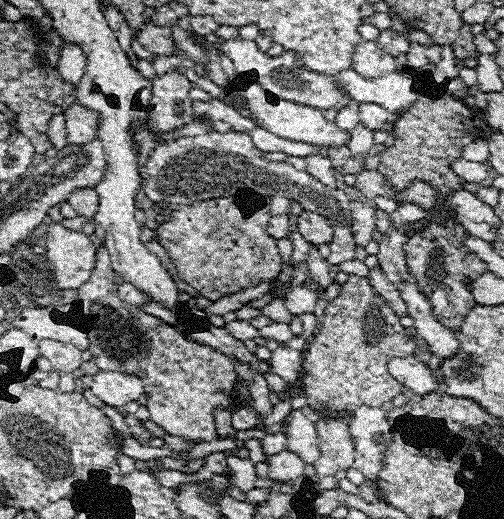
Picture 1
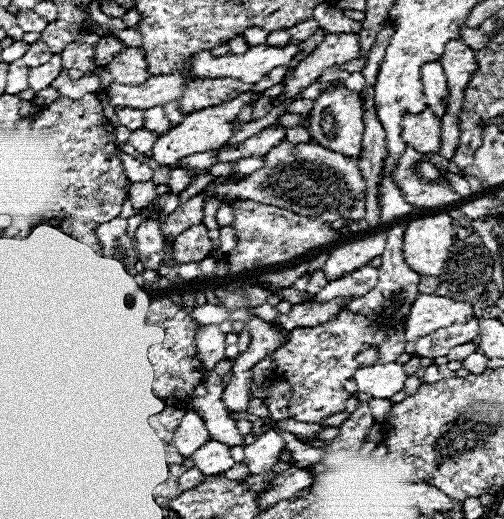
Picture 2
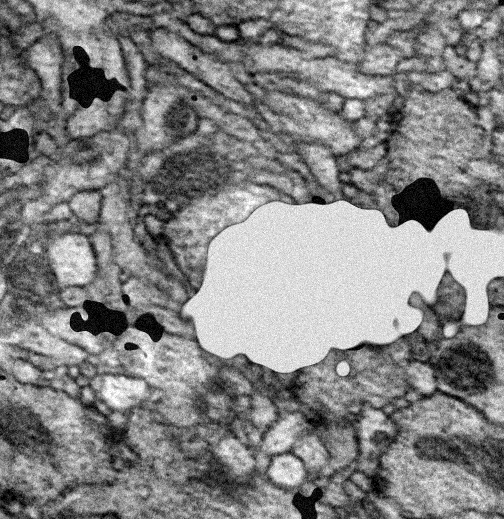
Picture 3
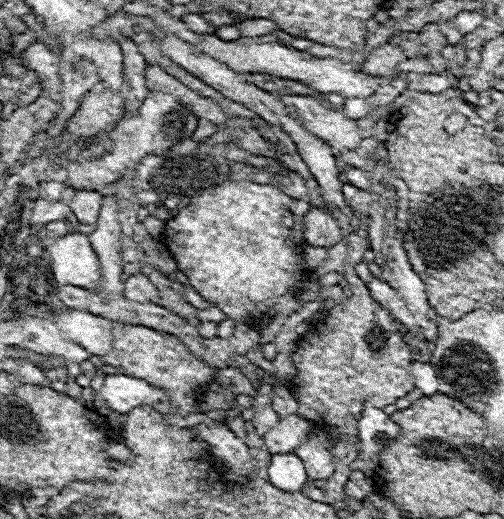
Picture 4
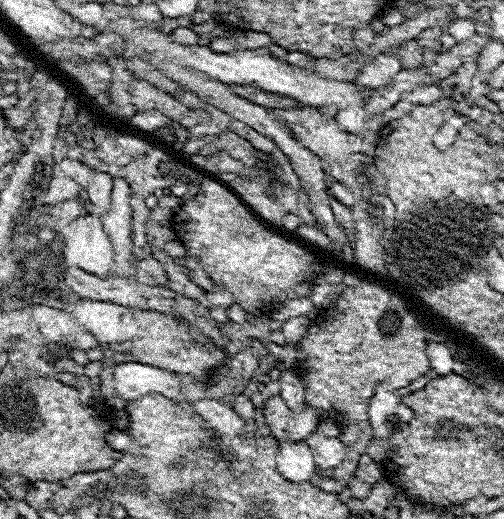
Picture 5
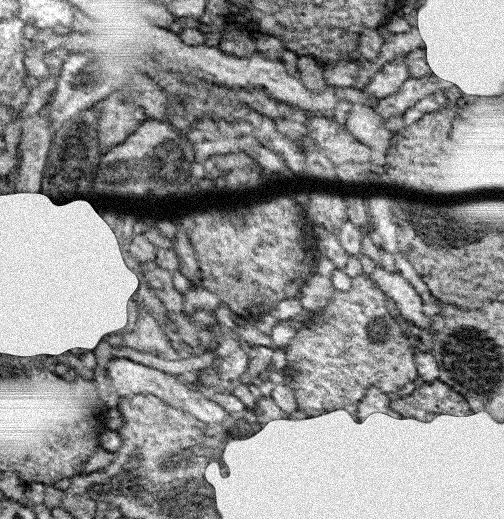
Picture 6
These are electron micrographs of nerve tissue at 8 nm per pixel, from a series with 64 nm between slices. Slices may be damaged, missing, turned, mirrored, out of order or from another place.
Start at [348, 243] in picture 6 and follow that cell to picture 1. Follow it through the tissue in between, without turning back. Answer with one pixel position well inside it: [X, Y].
[363, 216]

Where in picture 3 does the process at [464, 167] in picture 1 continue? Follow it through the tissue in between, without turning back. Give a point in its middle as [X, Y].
[487, 170]

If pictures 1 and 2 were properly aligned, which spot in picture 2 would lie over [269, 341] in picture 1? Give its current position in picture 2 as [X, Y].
[227, 323]

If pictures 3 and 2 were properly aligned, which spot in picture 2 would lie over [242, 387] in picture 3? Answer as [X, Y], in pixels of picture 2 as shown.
[256, 373]

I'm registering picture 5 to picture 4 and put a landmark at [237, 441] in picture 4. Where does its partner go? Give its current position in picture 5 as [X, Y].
[246, 429]

